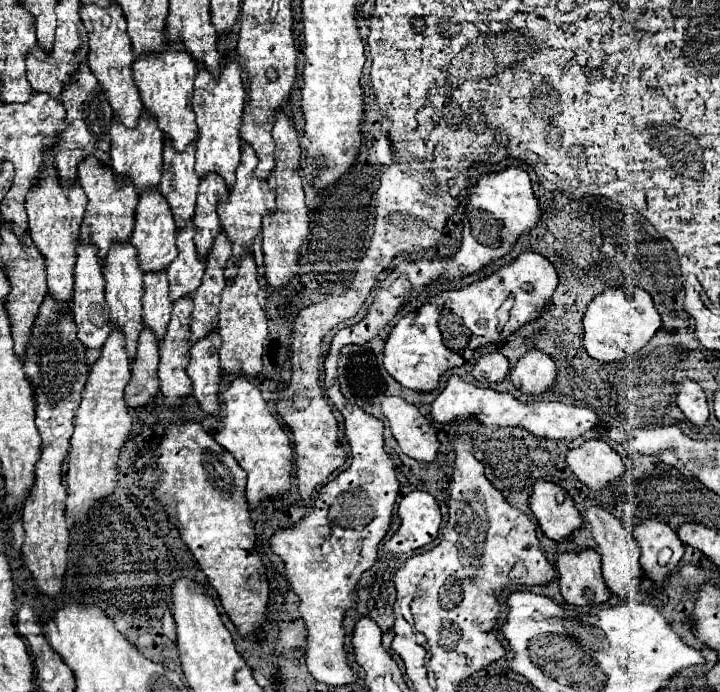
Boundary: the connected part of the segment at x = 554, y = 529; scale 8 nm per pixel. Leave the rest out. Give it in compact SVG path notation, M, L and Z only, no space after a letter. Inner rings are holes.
M537 480L531 488L529 506L543 534L553 540L563 540L581 526L581 516L569 496L565 496L563 502L557 502L557 492L561 492L557 484Z

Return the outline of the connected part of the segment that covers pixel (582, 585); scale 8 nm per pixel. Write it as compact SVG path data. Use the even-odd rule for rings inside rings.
M591 548L579 552L563 552L555 558L559 572L559 588L569 604L601 604L609 598L609 590L601 576L599 554Z

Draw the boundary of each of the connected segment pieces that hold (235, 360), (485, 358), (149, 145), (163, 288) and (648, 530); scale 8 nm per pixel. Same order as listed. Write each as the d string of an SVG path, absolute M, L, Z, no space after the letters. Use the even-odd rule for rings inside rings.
M245 252L239 260L239 270L233 280L221 292L221 308L219 308L219 324L217 332L223 338L221 344L221 368L229 374L243 374L243 376L257 376L261 372L261 354L267 338L267 318L265 310L261 308L257 294L261 288L261 274L259 266L255 264L253 252Z
M499 350L481 354L473 366L473 376L477 380L487 380L487 382L499 382L505 378L507 372L509 372L509 362Z
M143 110L135 128L127 128L123 122L113 118L111 122L111 168L117 176L131 178L137 190L157 186L161 178L161 164L163 164L161 152L163 152L163 132L159 130L157 118L151 112Z
M165 270L145 272L143 276L145 294L143 294L143 322L151 330L155 330L157 338L163 338L167 332L169 316L171 316L171 300L169 300L169 280Z
M647 518L647 520L639 522L631 532L641 548L641 566L649 578L659 582L659 580L665 580L669 576L669 572L677 570L679 560L683 558L683 544L675 536L675 530L671 530L669 524L659 522L655 518ZM665 546L673 550L673 562L661 566L657 562L657 552Z

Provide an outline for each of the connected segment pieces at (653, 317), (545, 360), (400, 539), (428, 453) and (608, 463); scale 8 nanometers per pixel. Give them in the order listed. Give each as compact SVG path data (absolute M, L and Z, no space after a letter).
M623 286L623 288L605 288L597 294L583 314L583 346L591 358L613 362L627 356L633 356L641 350L649 338L659 330L661 316L653 306L653 298L647 290L639 286Z
M527 350L511 368L511 382L515 388L527 394L545 392L555 380L555 364L551 356L539 350Z
M411 492L401 498L399 528L389 542L381 546L381 554L413 552L435 540L441 526L441 512L435 498L427 492Z
M383 396L381 410L389 420L393 438L399 442L403 454L421 462L435 460L439 448L437 434L417 406L405 402L401 396Z
M599 438L583 442L579 448L567 452L567 466L589 488L599 490L609 480L625 474L625 464L619 454Z

